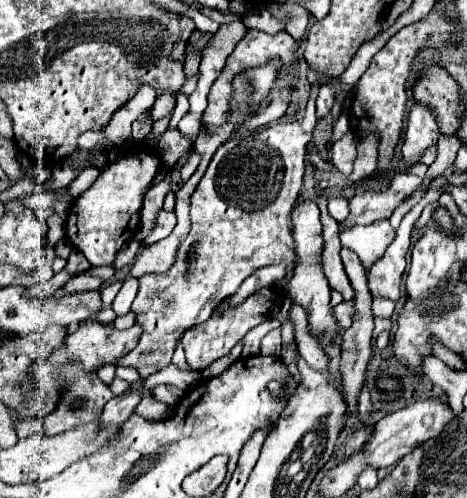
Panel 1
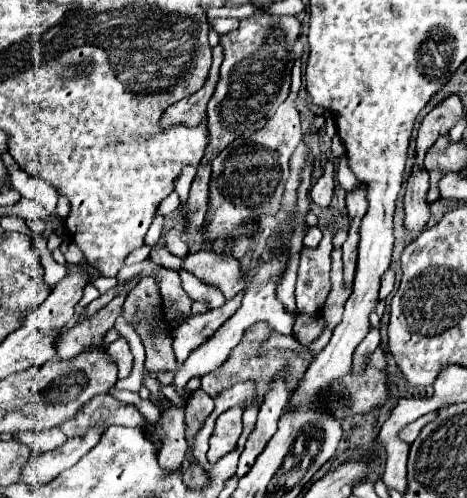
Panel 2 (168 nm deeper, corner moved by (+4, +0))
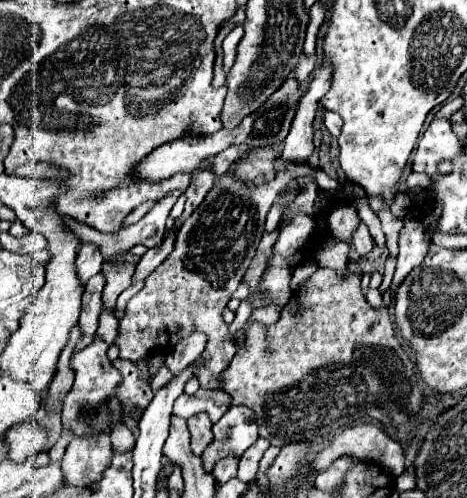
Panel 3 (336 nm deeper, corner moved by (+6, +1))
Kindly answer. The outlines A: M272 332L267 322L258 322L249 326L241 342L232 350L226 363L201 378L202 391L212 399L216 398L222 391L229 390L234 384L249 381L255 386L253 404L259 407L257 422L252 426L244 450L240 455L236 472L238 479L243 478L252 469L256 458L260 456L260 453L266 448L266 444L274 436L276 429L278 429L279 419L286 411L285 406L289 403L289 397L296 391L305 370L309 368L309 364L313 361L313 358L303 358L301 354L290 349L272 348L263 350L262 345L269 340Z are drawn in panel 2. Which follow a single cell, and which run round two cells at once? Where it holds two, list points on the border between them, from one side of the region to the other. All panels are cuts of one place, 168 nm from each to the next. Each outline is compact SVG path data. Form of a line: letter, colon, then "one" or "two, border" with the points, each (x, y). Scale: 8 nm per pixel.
A: two, border (290, 395), (286, 391), (285, 382), (279, 377), (270, 386), (259, 407)

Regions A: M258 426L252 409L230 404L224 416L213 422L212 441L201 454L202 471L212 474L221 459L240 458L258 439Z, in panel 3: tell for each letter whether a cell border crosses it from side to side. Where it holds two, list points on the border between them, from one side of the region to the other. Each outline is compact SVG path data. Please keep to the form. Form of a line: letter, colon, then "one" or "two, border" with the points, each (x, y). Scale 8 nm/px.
A: one

